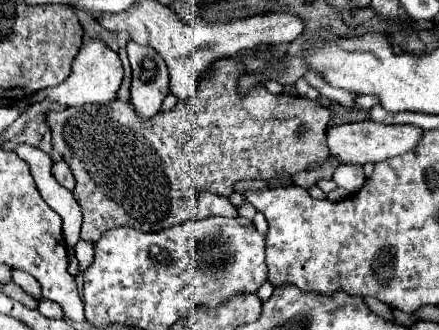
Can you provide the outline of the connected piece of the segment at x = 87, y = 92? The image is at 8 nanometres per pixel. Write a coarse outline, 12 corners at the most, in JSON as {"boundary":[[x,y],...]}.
{"boundary":[[83,42],[59,88],[29,102],[109,104],[123,84],[119,56]]}

